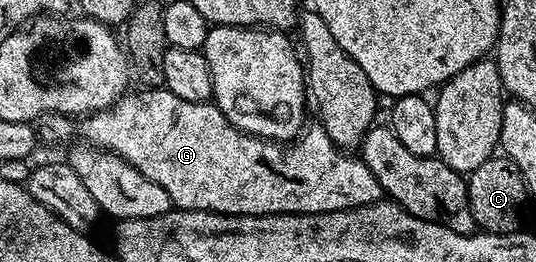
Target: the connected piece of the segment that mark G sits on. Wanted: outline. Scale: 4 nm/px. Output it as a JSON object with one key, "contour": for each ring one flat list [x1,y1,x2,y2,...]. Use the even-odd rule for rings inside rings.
{"contour":[[139,88,136,94,128,92,114,106,110,106,108,110,97,111,84,122,87,122,83,126,83,134,87,137,84,139,90,145,121,155,133,168,137,168,137,172,141,172,141,176,145,176,149,180,153,180,153,184,165,188,165,192,171,197,172,207,180,210,210,210,213,214,234,214,236,216,245,214,328,214,338,210,352,210,362,206,371,206,384,197,381,184,377,184,373,172,369,172,369,168,363,163,362,157,348,156,333,144,333,140,329,140,325,128,318,124,308,125,298,138,286,144,270,142,268,138,254,138,252,134,245,134,229,124,225,120,225,116,210,101,190,102,189,100,181,100,181,96,173,96,173,92,169,92,165,88]]}

